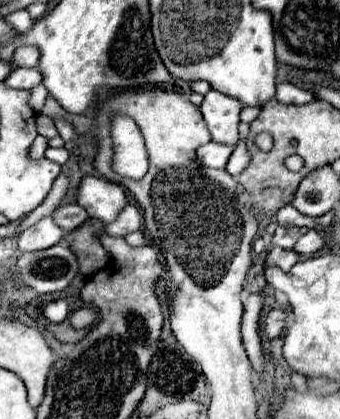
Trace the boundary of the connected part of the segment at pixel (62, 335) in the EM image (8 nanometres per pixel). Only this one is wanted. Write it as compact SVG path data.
M47 322L45 328L47 328L49 332L53 332L59 342L71 342L71 344L79 342L79 340L87 334L85 330L73 330L69 322L61 322L61 324L51 324L51 322Z

